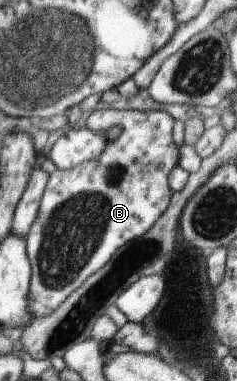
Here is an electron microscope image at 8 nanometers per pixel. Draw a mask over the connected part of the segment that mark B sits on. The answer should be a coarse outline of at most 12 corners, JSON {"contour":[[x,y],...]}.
{"contour":[[165,111],[48,176],[26,234],[33,319],[166,211],[180,148]]}

